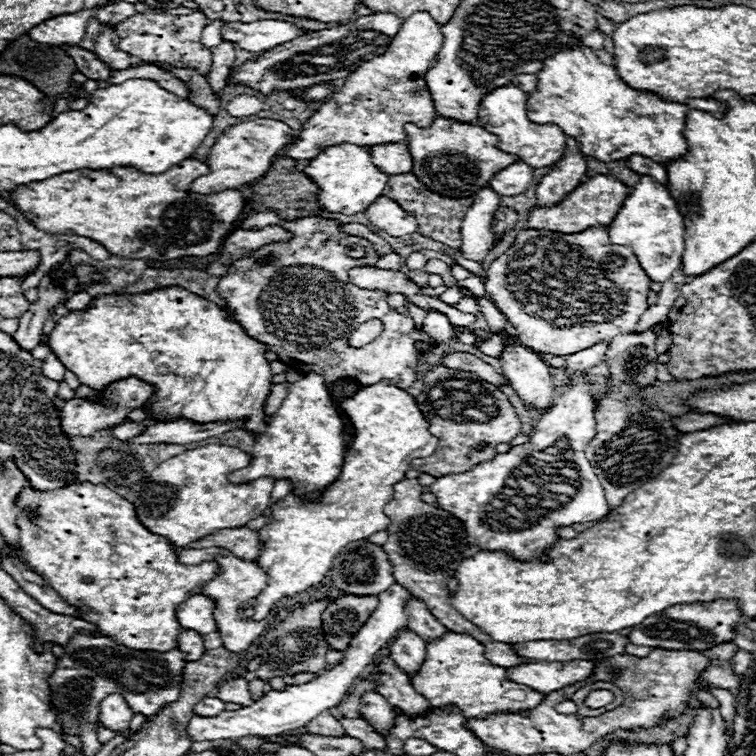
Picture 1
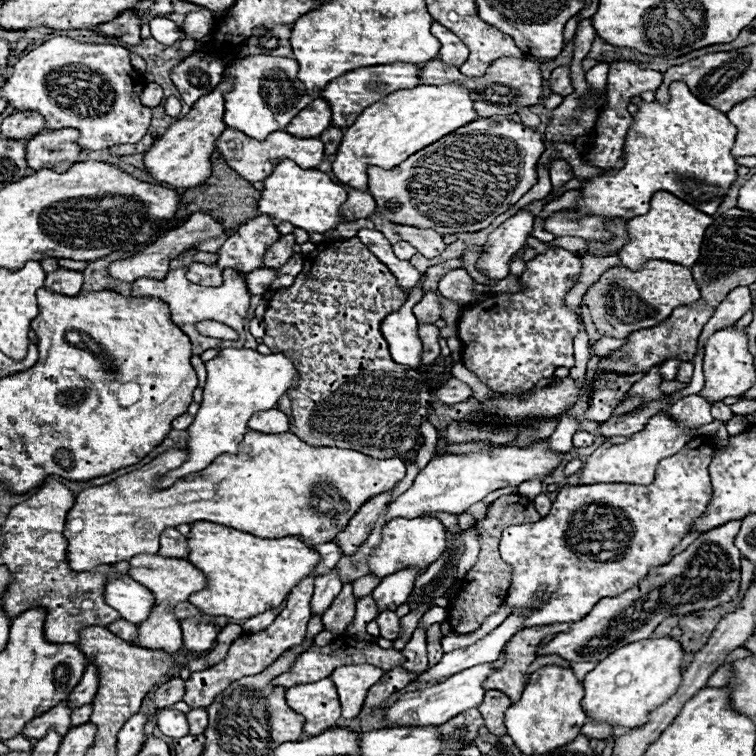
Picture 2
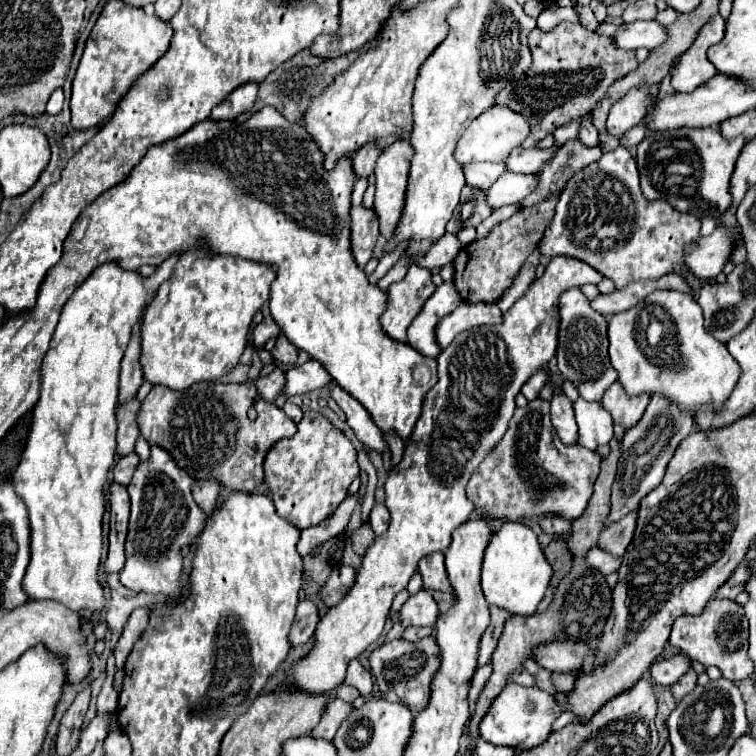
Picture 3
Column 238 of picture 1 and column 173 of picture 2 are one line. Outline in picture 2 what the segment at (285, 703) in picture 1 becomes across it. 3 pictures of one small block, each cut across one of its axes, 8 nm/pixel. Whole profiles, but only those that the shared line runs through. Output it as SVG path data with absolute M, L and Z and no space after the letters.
M164 708L158 712L158 728L162 734L172 736L172 738L180 738L188 734L188 722L186 722L186 714L180 710L172 710L172 708Z

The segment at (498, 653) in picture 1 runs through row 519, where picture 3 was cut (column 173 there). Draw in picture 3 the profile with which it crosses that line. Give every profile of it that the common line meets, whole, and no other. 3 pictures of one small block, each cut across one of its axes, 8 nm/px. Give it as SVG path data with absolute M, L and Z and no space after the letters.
M200 382L194 384L186 390L172 390L168 386L154 386L146 400L142 402L140 414L138 414L138 424L142 436L156 446L162 446L168 450L174 458L176 464L184 470L188 470L196 478L218 478L222 486L230 486L234 490L242 492L254 492L262 484L262 460L268 448L282 440L290 438L296 434L296 424L292 418L284 414L276 404L264 402L258 398L258 418L252 422L248 420L248 408L254 400L254 386L252 382L242 382L242 384L220 384L220 382Z

